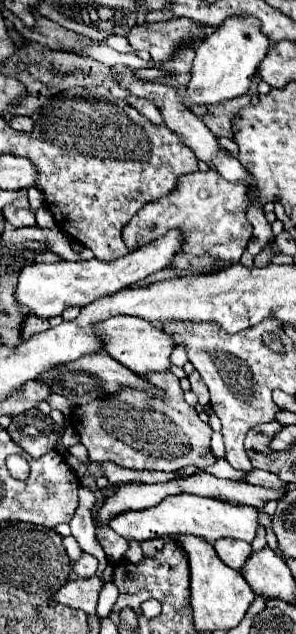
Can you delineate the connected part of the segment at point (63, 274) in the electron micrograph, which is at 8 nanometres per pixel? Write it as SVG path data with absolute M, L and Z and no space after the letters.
M169 229L163 237L139 247L137 251L119 257L115 261L99 261L99 259L89 259L89 261L59 261L59 263L33 263L33 265L25 265L19 273L19 285L17 285L17 301L25 307L29 307L29 311L33 315L39 317L55 317L61 315L65 307L69 305L77 305L77 307L85 307L89 303L93 303L99 297L105 295L113 295L121 289L127 289L131 285L135 285L137 281L143 281L145 277L149 277L155 271L167 269L173 263L173 257L181 251L183 247L183 231L179 229Z

